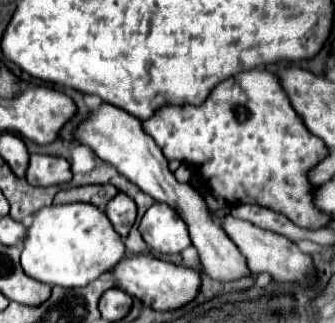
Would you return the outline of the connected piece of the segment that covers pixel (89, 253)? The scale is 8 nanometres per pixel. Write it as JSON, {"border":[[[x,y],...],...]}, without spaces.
{"border":[[[93,204],[45,206],[35,214],[21,252],[21,266],[27,276],[63,288],[83,288],[125,256],[125,244],[115,234],[109,218]]]}

